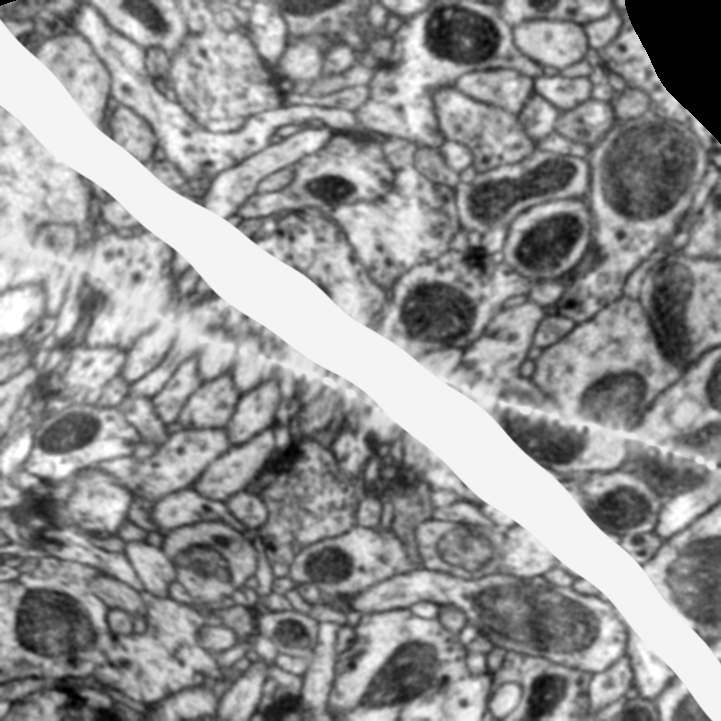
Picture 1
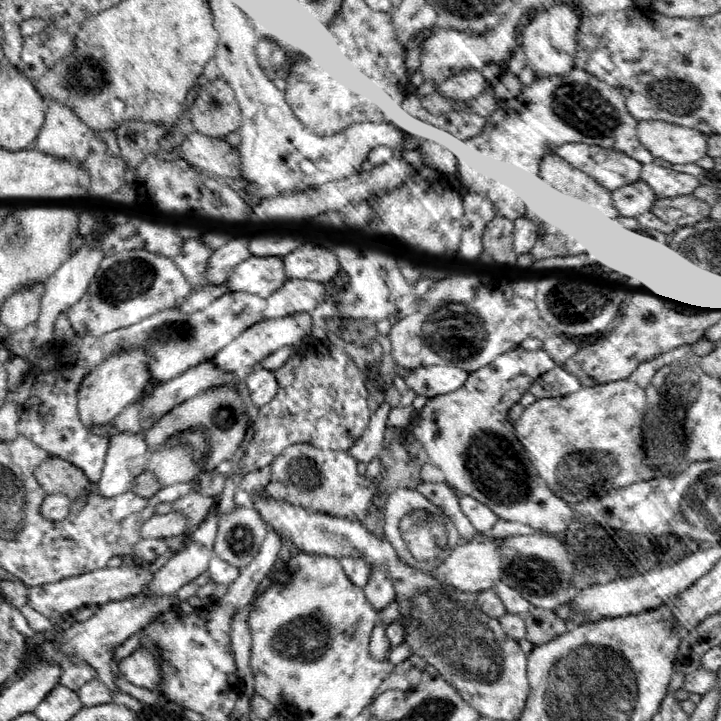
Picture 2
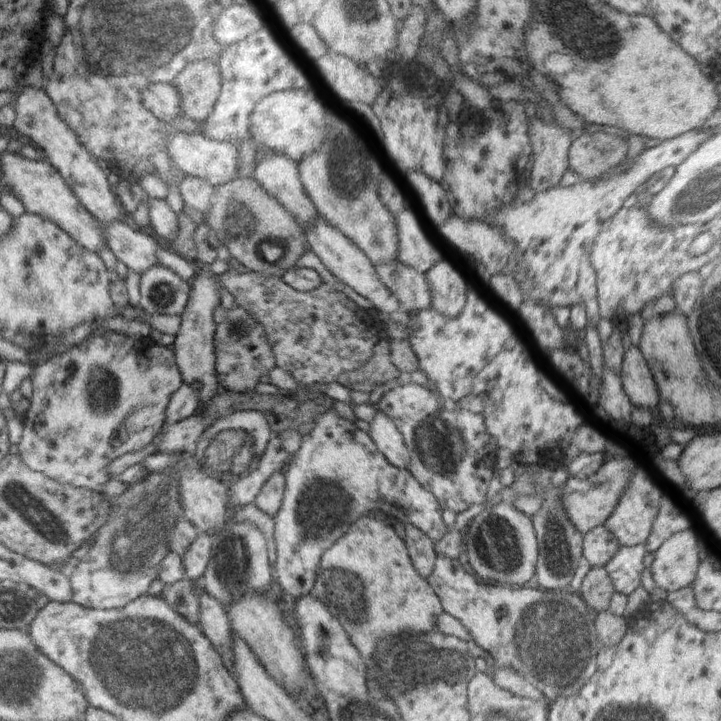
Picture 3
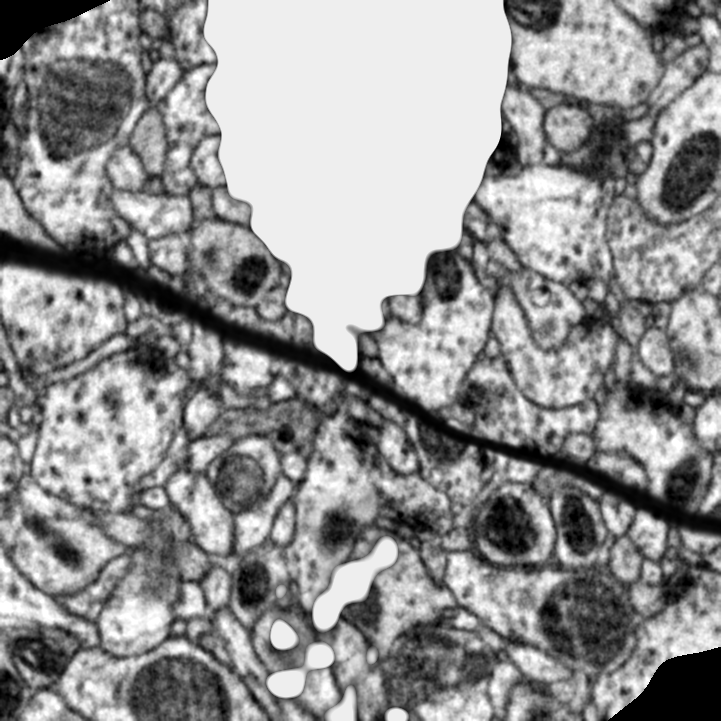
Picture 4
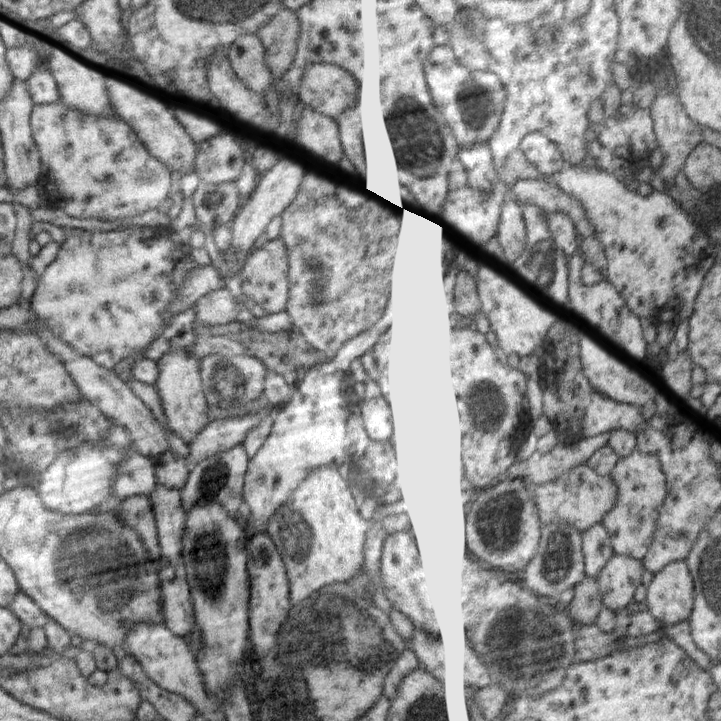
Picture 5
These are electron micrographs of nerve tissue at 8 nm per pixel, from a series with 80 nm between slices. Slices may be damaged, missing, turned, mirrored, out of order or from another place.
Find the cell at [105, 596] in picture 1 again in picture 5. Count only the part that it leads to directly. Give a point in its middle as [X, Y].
[282, 36]

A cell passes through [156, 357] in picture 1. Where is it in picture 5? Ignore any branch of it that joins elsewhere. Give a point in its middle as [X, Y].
[543, 152]

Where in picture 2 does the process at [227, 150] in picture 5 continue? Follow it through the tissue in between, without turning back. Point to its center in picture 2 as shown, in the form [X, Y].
[191, 562]

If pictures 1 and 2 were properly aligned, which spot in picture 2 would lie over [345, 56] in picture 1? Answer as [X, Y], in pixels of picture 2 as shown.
[472, 78]

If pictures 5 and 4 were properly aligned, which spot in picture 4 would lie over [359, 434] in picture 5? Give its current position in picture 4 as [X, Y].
[387, 477]

